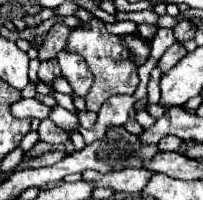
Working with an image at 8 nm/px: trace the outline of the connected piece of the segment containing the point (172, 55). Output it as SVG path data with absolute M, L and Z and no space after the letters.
M176 42L163 54L159 60L158 67L162 72L167 72L167 70L170 70L173 66L175 66L186 54L187 51L182 44Z

